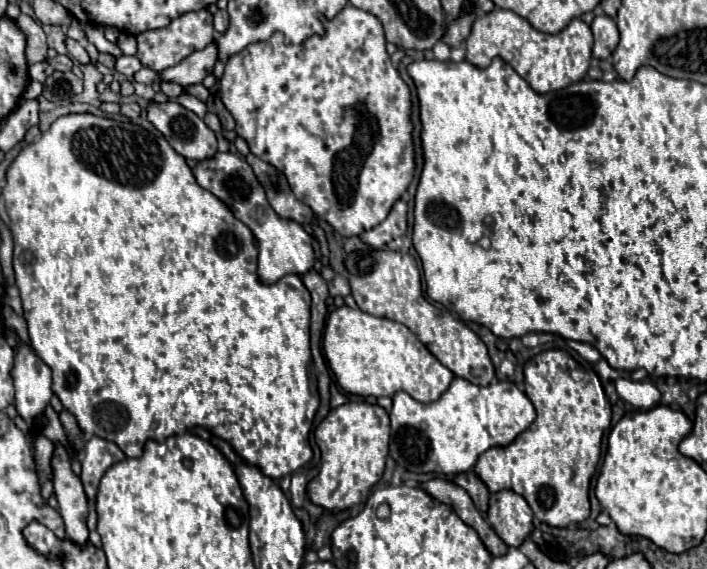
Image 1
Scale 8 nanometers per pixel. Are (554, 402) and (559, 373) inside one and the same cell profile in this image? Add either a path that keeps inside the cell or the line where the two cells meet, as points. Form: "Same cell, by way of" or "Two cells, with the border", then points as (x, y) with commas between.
Same cell, by way of (558, 388)

